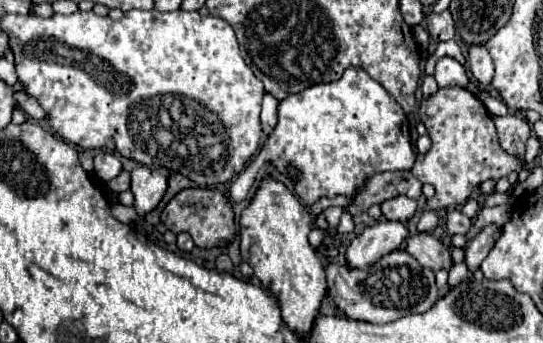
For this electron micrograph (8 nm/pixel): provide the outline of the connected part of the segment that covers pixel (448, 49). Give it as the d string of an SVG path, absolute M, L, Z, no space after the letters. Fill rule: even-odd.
M450 39L450 41L440 41L440 43L436 45L436 57L454 57L454 59L460 61L462 65L466 63L464 53L462 53L462 49L458 47L458 43L456 43L454 39Z

